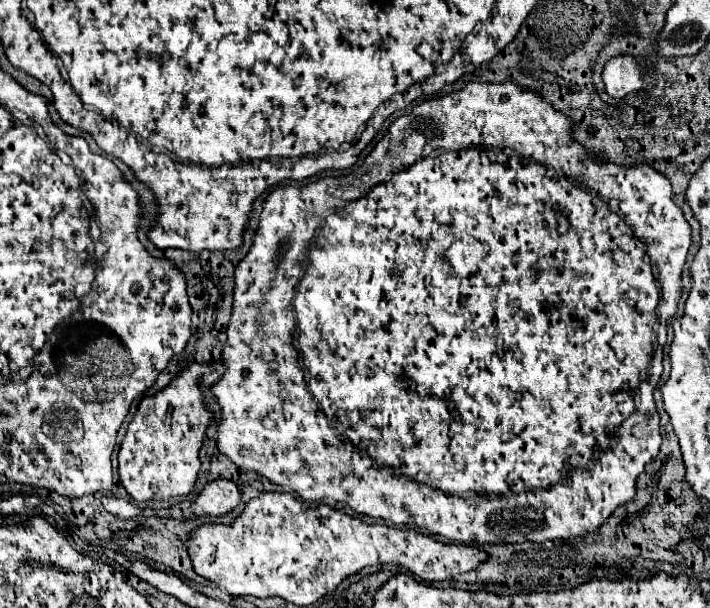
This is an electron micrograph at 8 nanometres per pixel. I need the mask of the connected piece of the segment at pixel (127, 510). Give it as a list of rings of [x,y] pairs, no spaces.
[[[103,497],[101,499],[103,507],[115,515],[115,517],[121,517],[121,519],[131,519],[135,515],[139,515],[139,507],[135,507],[135,503],[129,503],[127,499],[113,499],[113,497]]]

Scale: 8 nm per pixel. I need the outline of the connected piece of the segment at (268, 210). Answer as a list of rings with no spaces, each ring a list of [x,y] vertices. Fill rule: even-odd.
[[[471,81],[459,91],[447,93],[441,99],[423,101],[423,103],[415,105],[411,111],[395,117],[393,123],[389,125],[389,129],[385,131],[385,135],[377,141],[375,149],[365,157],[365,161],[357,173],[349,173],[343,177],[323,177],[315,183],[304,186],[278,186],[265,199],[263,211],[259,217],[259,229],[253,239],[253,247],[249,249],[249,253],[237,265],[237,271],[235,271],[233,315],[231,315],[231,323],[227,329],[229,339],[223,347],[225,375],[211,387],[211,391],[217,397],[217,403],[221,407],[221,413],[223,413],[223,419],[219,421],[219,429],[217,429],[219,451],[225,453],[237,467],[257,471],[261,477],[267,477],[271,483],[281,485],[287,491],[293,491],[303,501],[347,503],[353,511],[369,515],[373,519],[388,521],[400,527],[421,527],[433,535],[441,535],[453,543],[465,543],[465,545],[523,543],[523,541],[541,543],[547,539],[577,537],[577,535],[583,535],[589,531],[597,531],[619,505],[631,501],[635,497],[637,475],[645,469],[645,465],[653,457],[657,457],[659,445],[661,445],[660,417],[653,396],[659,377],[663,373],[663,347],[655,345],[655,349],[653,349],[655,305],[659,303],[659,289],[655,287],[655,279],[661,285],[659,317],[675,316],[679,297],[683,291],[683,283],[681,283],[683,267],[687,261],[687,251],[691,247],[691,227],[685,221],[681,207],[677,207],[673,203],[673,191],[671,191],[671,183],[667,181],[667,177],[663,177],[659,171],[655,171],[649,165],[639,165],[639,167],[599,165],[595,161],[595,157],[589,157],[589,153],[585,151],[583,145],[575,143],[571,131],[573,131],[573,121],[569,121],[567,117],[557,113],[551,105],[547,105],[539,97],[539,93],[519,89],[515,83],[495,85],[495,83]],[[479,149],[501,149],[501,151],[509,149],[509,151],[513,151],[521,157],[529,157],[529,159],[519,159],[515,155],[511,159],[505,153],[493,153],[493,157],[491,157],[491,151],[479,151]],[[579,185],[593,189],[603,201],[595,193],[587,193],[587,189],[579,189]],[[295,325],[297,325],[297,333],[299,333],[299,339],[297,339],[299,349],[303,353],[305,367],[309,369],[309,375],[311,375],[309,389],[307,389],[307,371],[299,363],[299,351],[293,347]],[[617,429],[619,429],[619,439],[611,445],[609,451],[605,451],[611,443],[611,437],[615,437]],[[601,451],[605,451],[605,453],[597,461],[591,461],[587,467],[583,467],[589,459],[593,459]],[[571,469],[577,469],[577,471],[571,477],[555,483],[557,479],[561,479],[561,475],[571,473]],[[469,491],[477,493],[477,495],[479,493],[487,493],[487,495],[467,497],[467,499],[451,497],[451,495],[465,495]]]

